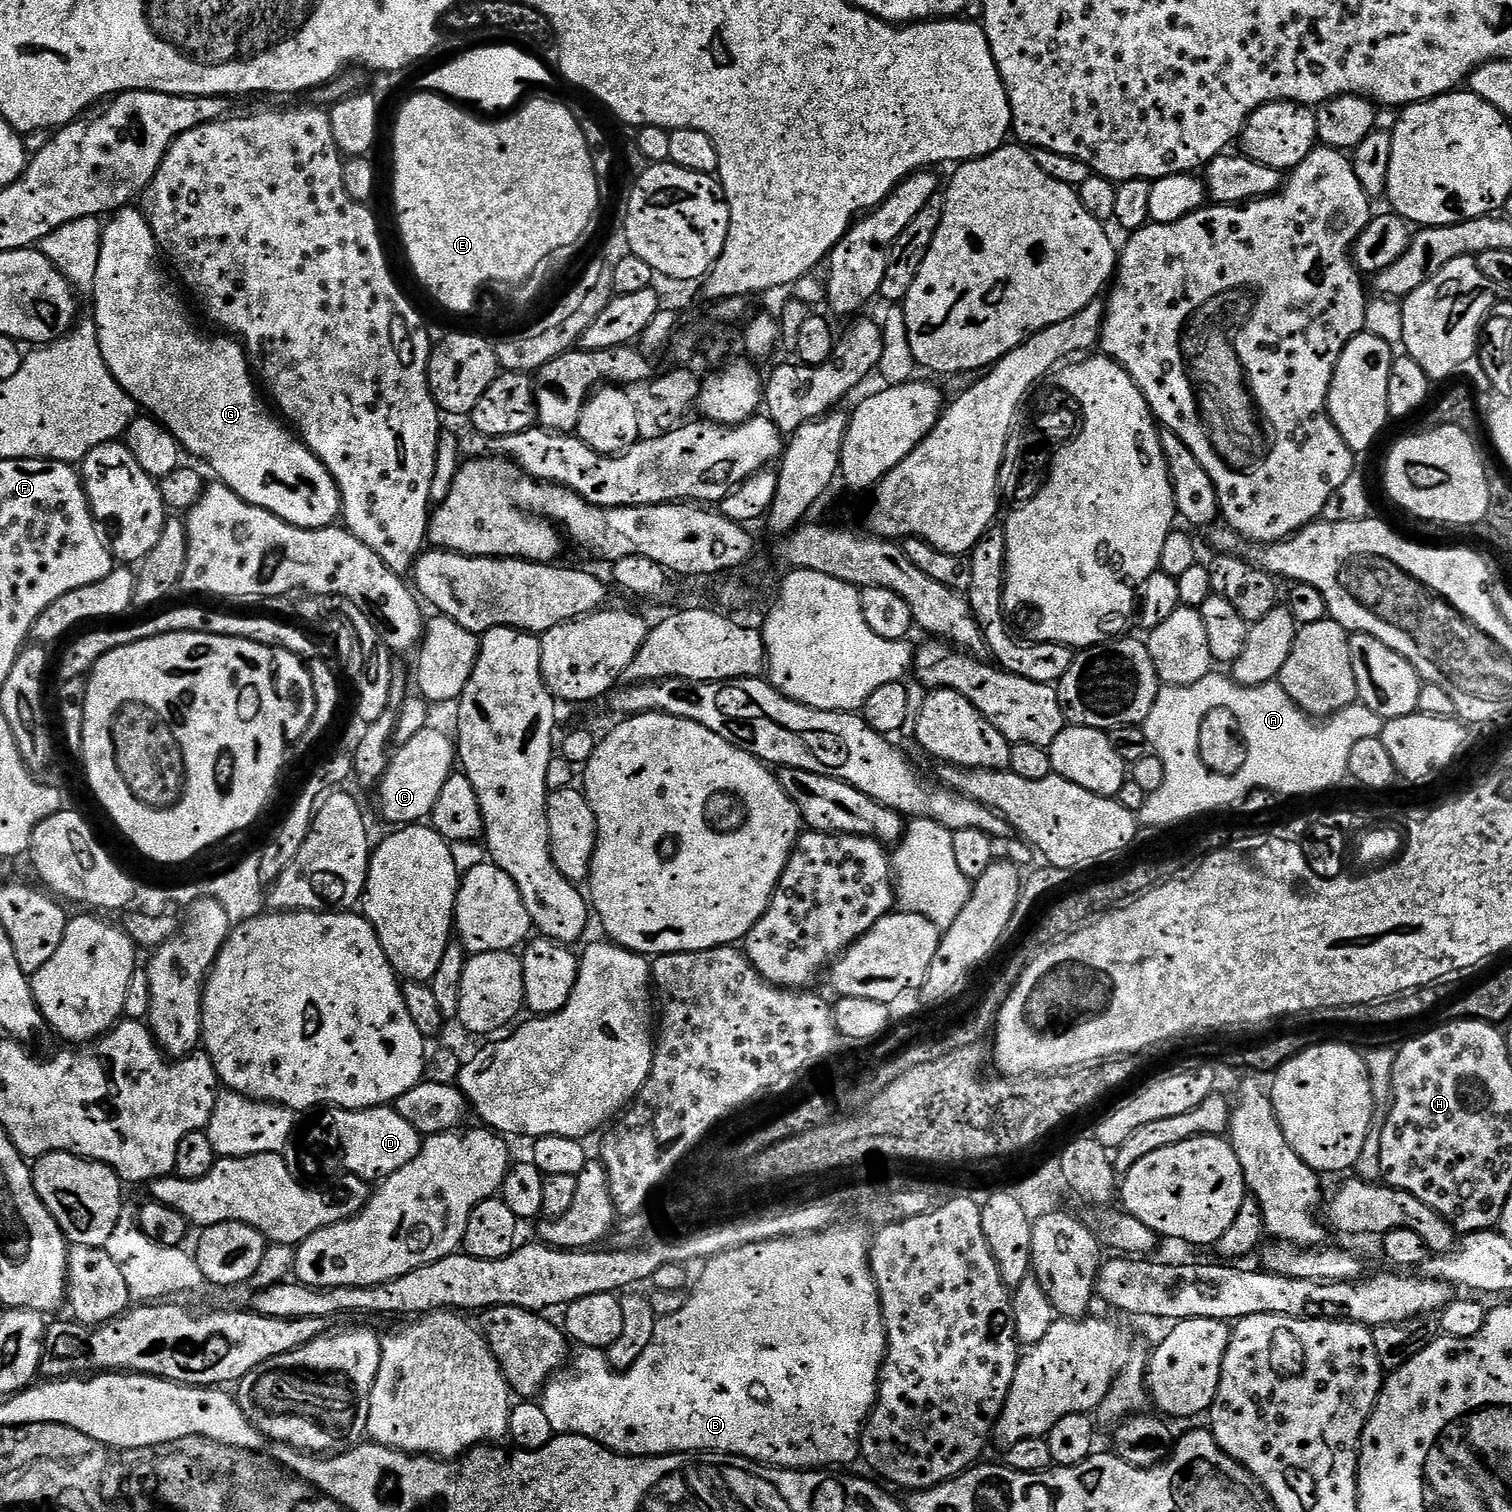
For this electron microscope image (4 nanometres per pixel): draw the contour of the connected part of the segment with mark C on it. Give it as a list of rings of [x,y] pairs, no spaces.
[[[429,726],[418,730],[410,742],[399,745],[391,753],[388,773],[379,781],[380,788],[380,812],[392,823],[392,826],[407,826],[427,821],[434,810],[434,802],[438,802],[438,794],[442,794],[442,786],[451,778],[458,764],[458,748],[452,740],[440,728]]]

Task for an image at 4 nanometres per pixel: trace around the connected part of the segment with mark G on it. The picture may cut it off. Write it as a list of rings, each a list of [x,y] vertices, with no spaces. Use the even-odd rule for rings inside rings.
[[[125,206],[119,209],[109,220],[112,221],[110,221],[109,224],[105,223],[100,233],[98,274],[94,278],[94,286],[90,293],[90,299],[96,303],[94,319],[96,321],[96,333],[100,339],[100,345],[102,346],[102,356],[106,358],[106,366],[114,374],[116,381],[131,394],[132,399],[136,401],[137,405],[139,405],[145,413],[151,414],[155,419],[159,420],[164,427],[171,430],[174,434],[174,438],[180,443],[181,449],[183,449],[187,455],[189,452],[190,455],[197,456],[200,460],[205,460],[205,462],[216,471],[215,479],[230,490],[234,490],[234,494],[241,496],[246,503],[258,506],[262,510],[266,510],[270,514],[274,514],[283,520],[289,520],[291,524],[299,528],[333,527],[342,516],[340,487],[337,486],[335,478],[326,470],[324,463],[309,450],[308,445],[304,443],[303,439],[298,438],[297,433],[293,431],[291,427],[288,427],[289,429],[284,428],[285,421],[283,419],[280,419],[281,421],[275,420],[275,418],[268,413],[267,406],[260,401],[261,389],[258,387],[258,384],[258,389],[256,389],[256,384],[252,381],[251,374],[248,373],[250,357],[246,351],[245,345],[241,343],[239,339],[233,338],[228,334],[211,336],[210,333],[203,332],[203,330],[188,317],[187,306],[180,301],[179,294],[172,289],[172,284],[168,281],[167,274],[160,272],[160,260],[162,261],[160,245],[156,243],[156,236],[152,233],[152,227],[148,225],[147,216],[144,215],[139,207]]]

